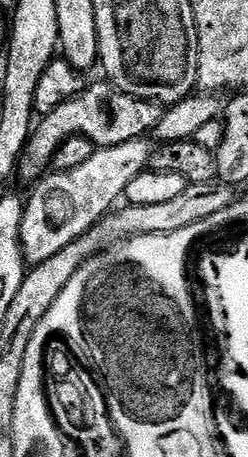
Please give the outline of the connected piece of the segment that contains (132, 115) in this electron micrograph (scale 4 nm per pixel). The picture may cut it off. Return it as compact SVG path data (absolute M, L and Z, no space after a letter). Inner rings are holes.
M110 83L102 84L88 84L76 97L49 111L40 120L43 122L34 126L23 151L23 158L19 161L17 173L20 178L23 176L30 183L38 182L48 172L51 156L55 154L59 144L70 137L87 137L96 147L104 149L146 138L147 133L159 125L164 110L154 101L142 101L139 97L122 93Z

